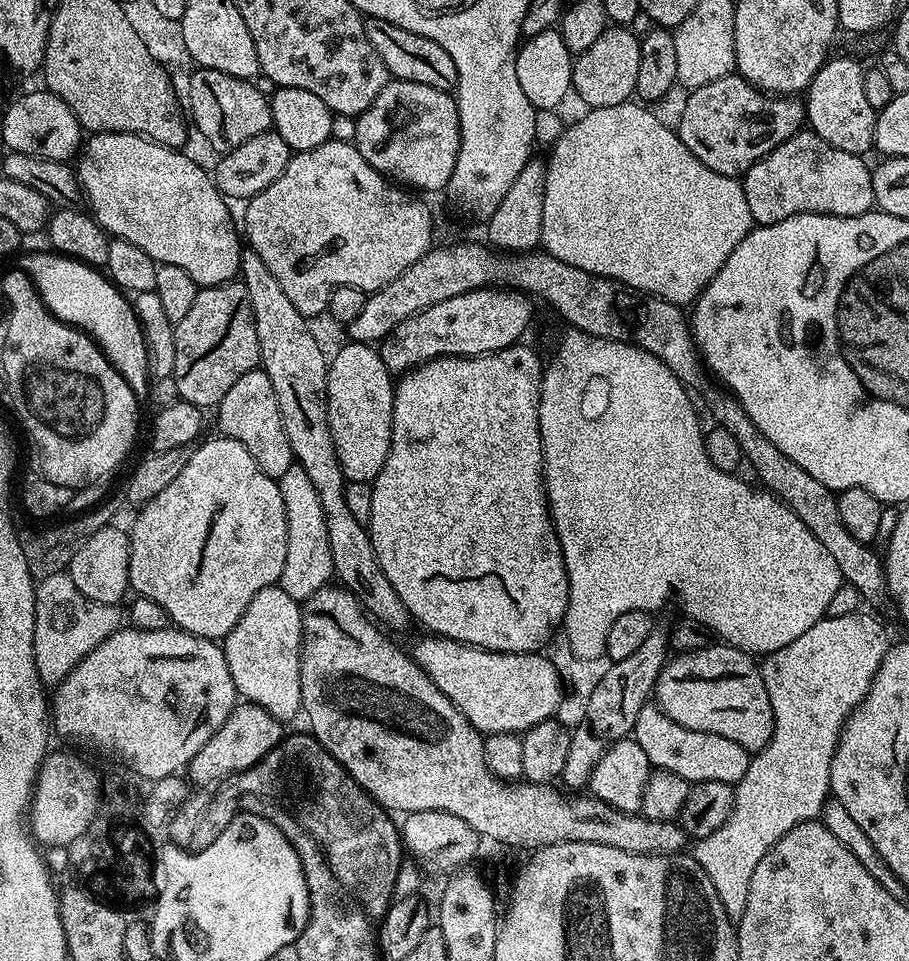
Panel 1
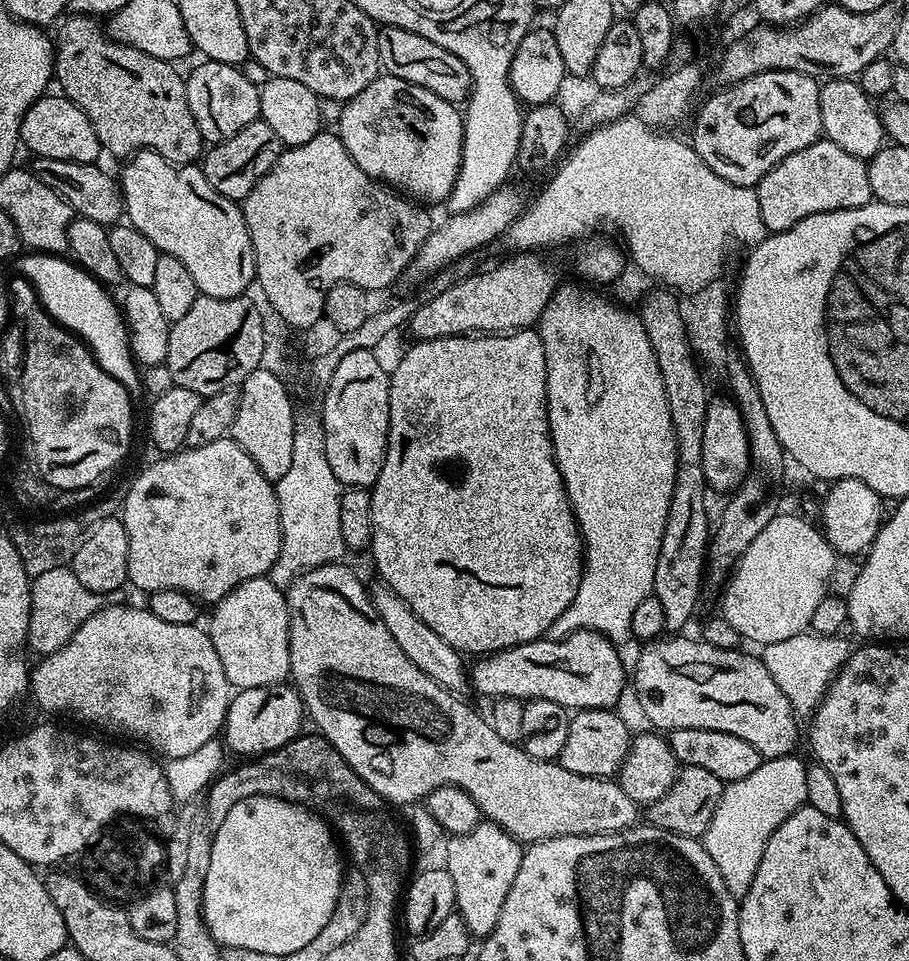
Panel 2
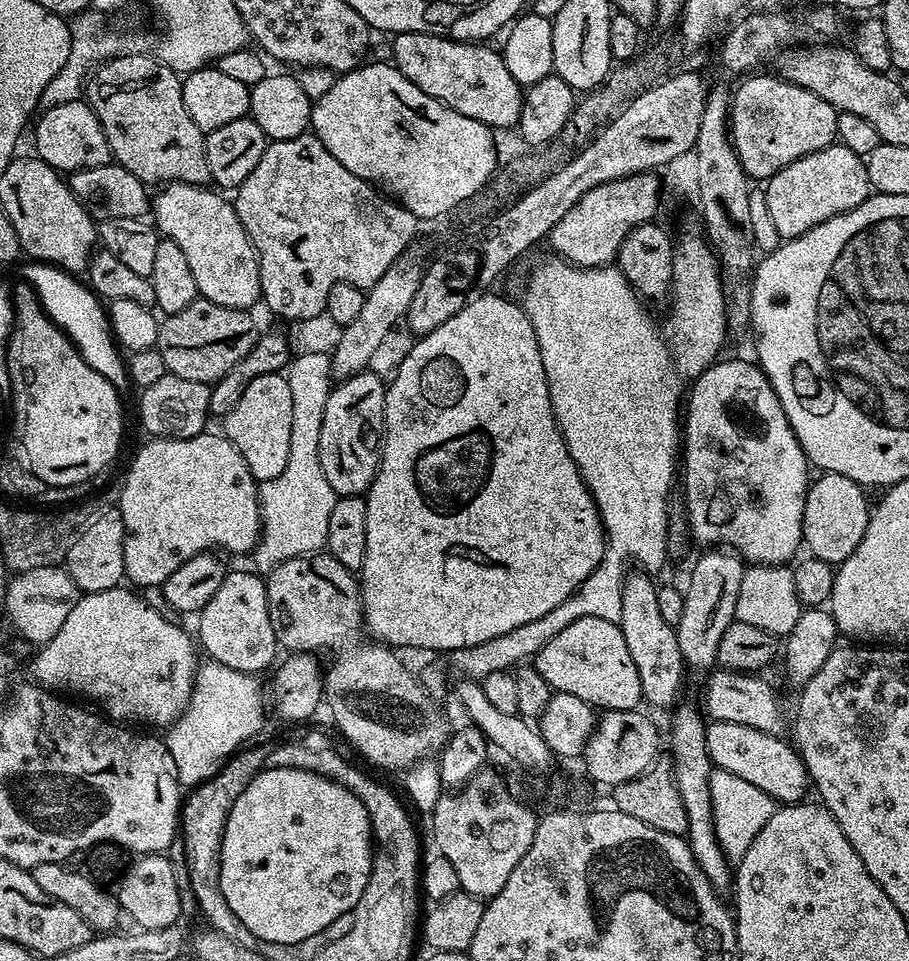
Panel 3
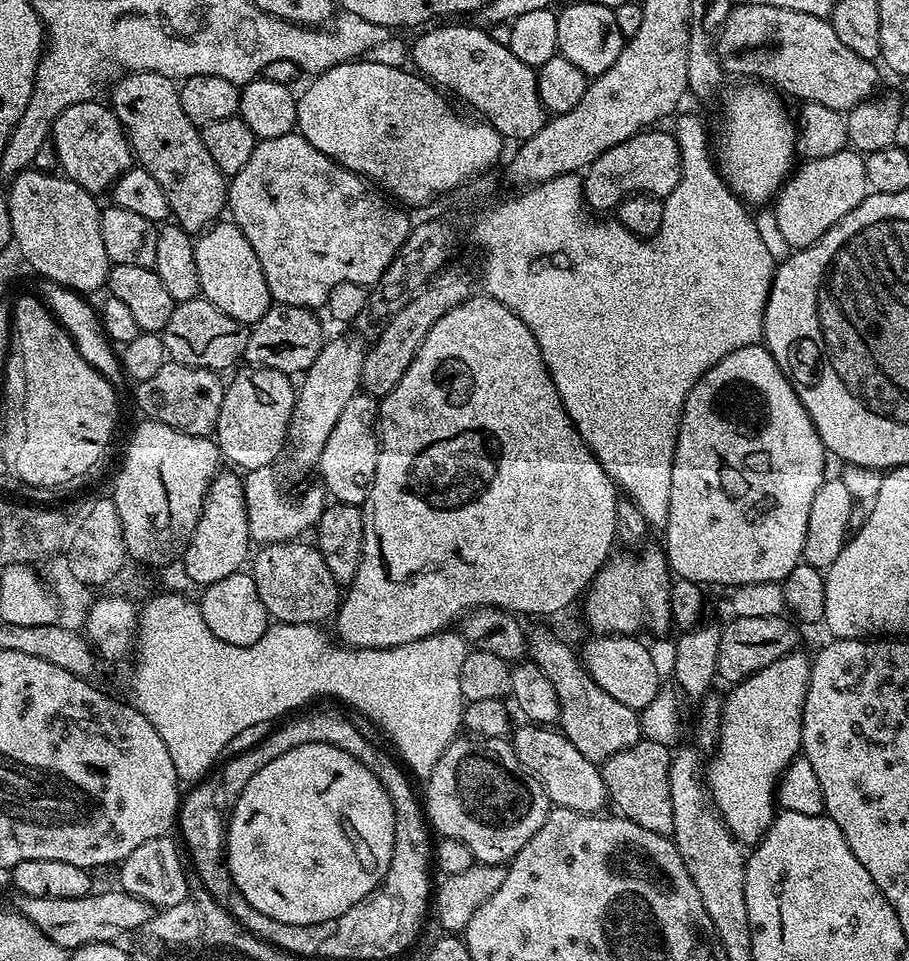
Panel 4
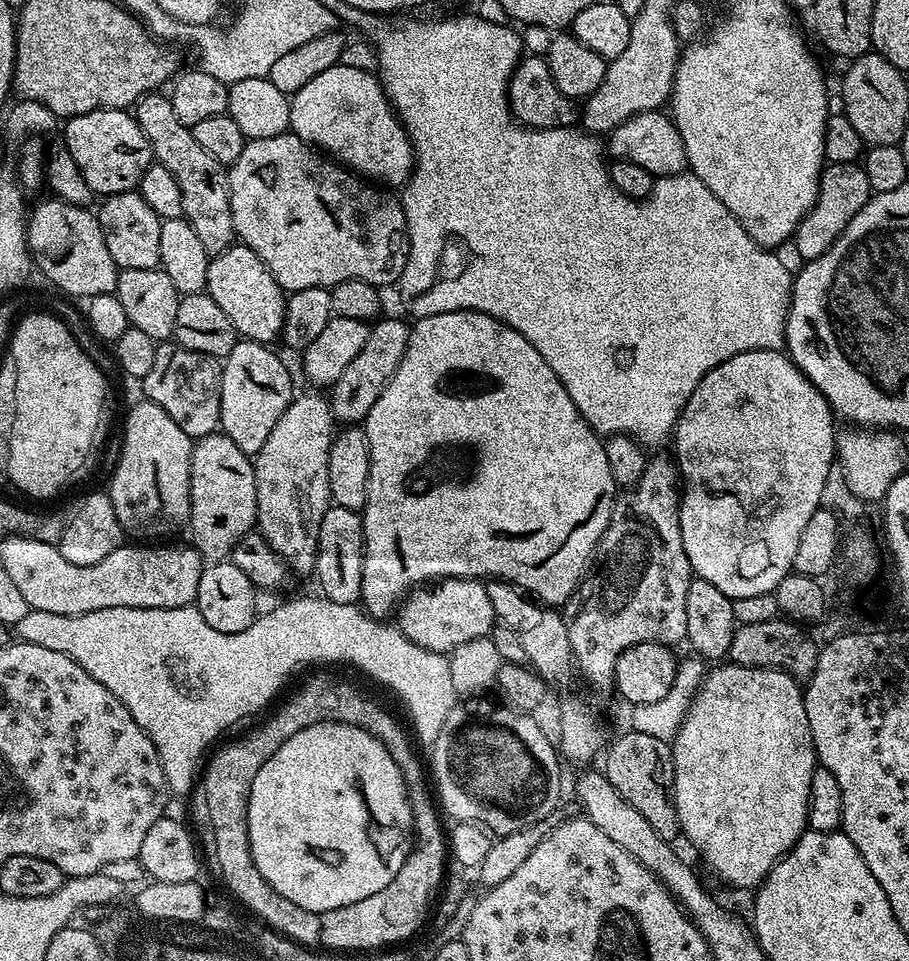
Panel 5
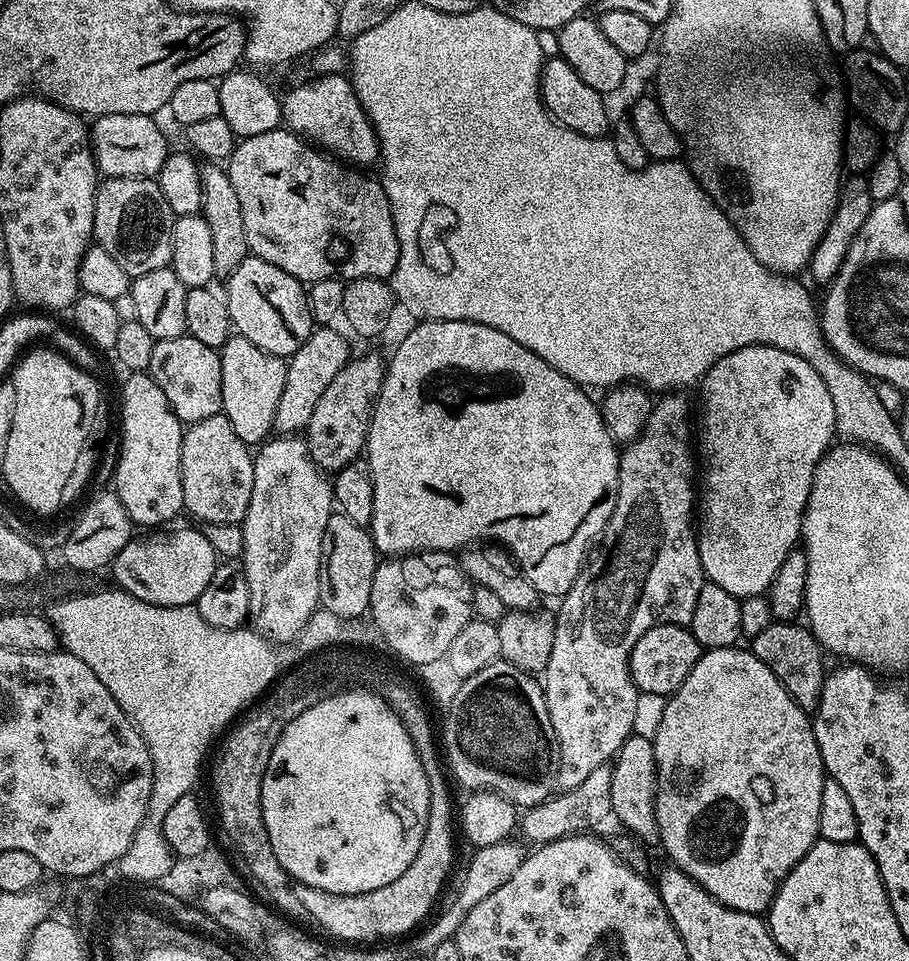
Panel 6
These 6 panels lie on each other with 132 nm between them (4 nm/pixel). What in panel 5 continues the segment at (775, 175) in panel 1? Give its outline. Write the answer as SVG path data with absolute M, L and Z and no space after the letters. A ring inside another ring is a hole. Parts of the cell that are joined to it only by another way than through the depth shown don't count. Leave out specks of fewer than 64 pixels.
M828 164L820 174L818 196L814 206L802 218L796 227L794 245L801 261L807 262L818 258L822 253L832 247L832 243L840 237L842 230L850 226L850 218L866 206L869 196L873 195L870 178L866 178L863 167L854 164Z

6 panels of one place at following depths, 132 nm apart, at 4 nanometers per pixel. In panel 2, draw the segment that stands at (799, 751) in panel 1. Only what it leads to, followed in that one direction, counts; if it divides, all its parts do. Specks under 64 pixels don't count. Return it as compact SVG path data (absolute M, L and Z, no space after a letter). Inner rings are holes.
M809 630L794 638L786 638L783 642L763 645L762 659L766 670L770 670L770 678L778 682L782 694L790 698L797 717L808 718L815 713L818 705L823 702L828 687L832 685L832 679L848 660L850 647L842 637L840 634L821 636ZM799 755L779 756L764 760L754 774L725 783L722 798L718 798L718 810L710 818L702 837L704 852L716 867L724 888L735 898L743 898L754 882L758 862L766 850L766 842L794 814L805 807L808 800L808 764L799 760Z

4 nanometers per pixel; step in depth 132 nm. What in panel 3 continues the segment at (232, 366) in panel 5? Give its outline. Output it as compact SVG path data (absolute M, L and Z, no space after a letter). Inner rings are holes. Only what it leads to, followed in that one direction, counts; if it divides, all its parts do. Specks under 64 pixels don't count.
M262 374L242 390L242 398L222 417L223 435L242 454L250 474L257 482L277 478L290 458L290 426L293 425L293 399L287 375Z

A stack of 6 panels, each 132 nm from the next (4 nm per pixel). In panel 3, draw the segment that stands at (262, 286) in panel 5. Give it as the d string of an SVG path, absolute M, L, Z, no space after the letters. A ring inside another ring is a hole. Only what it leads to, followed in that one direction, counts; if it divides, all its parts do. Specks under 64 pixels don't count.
M169 183L161 187L154 196L154 224L167 239L178 242L182 246L182 254L186 254L186 262L190 262L190 270L194 273L196 291L201 297L218 306L227 308L255 309L260 295L260 257L252 247L252 240L246 234L242 222L238 218L231 199L223 200L219 191L199 184Z

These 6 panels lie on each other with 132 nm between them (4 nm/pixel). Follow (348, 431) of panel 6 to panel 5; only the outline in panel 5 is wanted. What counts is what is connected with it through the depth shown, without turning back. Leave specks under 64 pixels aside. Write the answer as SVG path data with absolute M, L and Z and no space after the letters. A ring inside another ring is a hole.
M380 318L371 325L368 341L361 352L342 371L342 376L330 388L330 403L333 417L341 425L356 426L366 418L370 406L378 402L378 394L390 382L390 378L398 370L408 345L409 325L400 320L384 320Z

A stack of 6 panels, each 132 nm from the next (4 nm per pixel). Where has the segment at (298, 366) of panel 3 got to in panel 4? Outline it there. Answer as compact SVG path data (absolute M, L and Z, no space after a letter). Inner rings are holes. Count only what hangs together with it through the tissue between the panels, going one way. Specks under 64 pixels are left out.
M259 467L243 477L249 539L260 546L299 539L300 534L315 527L326 507L326 494L321 487L312 486L294 497L280 486L273 474L273 467Z

